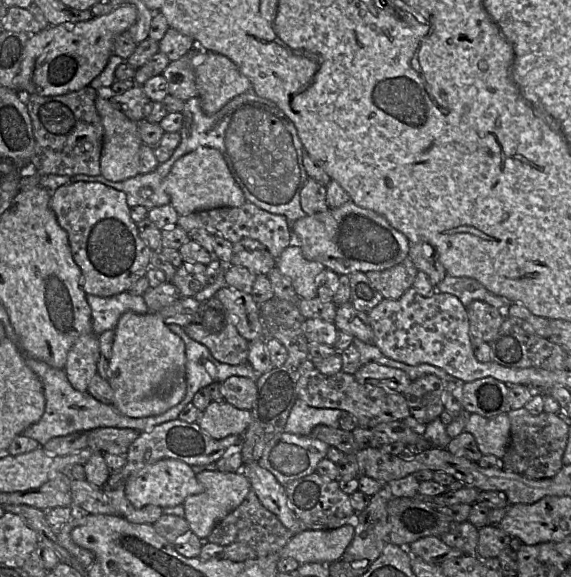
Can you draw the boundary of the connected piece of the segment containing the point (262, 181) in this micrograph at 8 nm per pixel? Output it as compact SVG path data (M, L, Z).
M252 90L231 99L217 113L206 115L198 97L185 101L182 110L181 141L171 157L150 173L137 174L124 181L113 182L97 176L77 175L72 182L99 182L126 194L130 208L141 205L148 210L170 204L170 196L162 189L162 181L173 164L198 147L217 149L224 157L231 175L241 188L246 201L272 214L283 215L292 231L293 224L306 216L300 205L300 193L307 178L303 166L304 147L296 127L274 102L259 97Z

